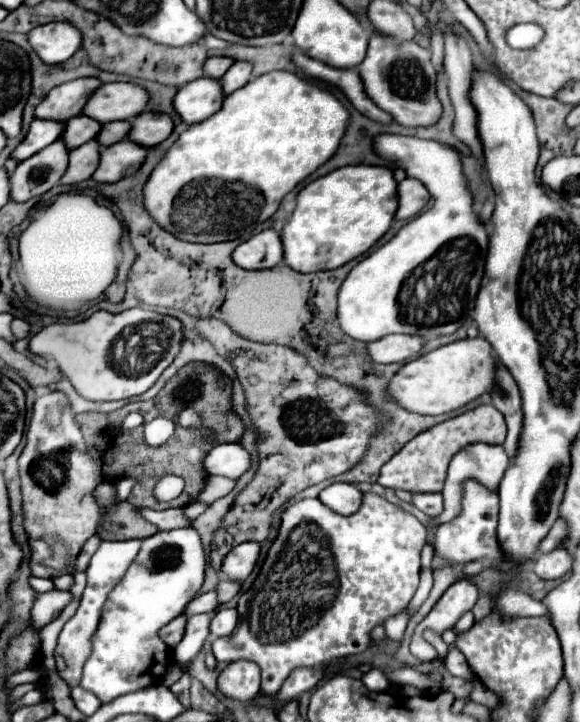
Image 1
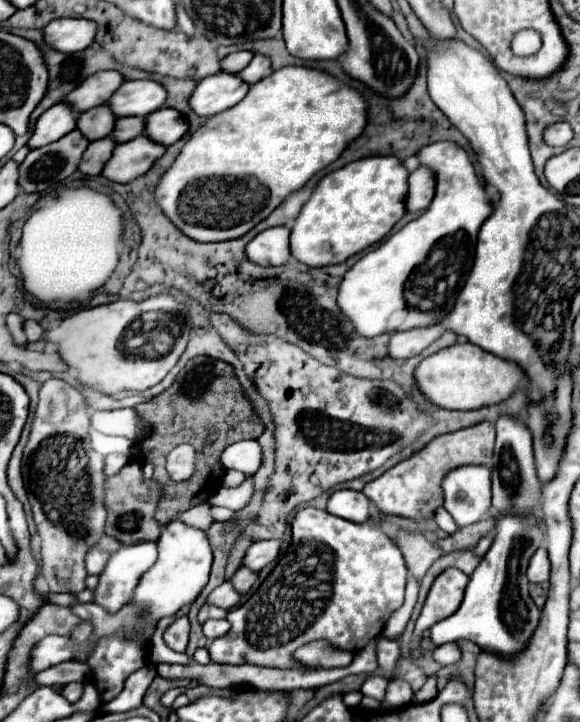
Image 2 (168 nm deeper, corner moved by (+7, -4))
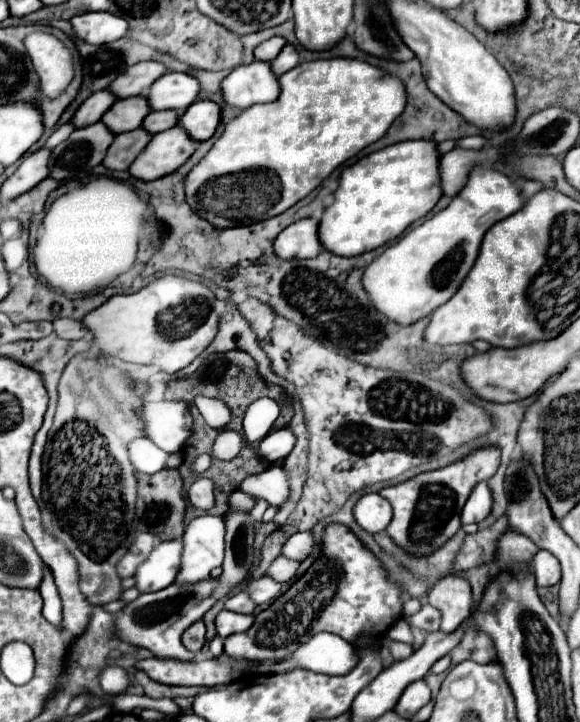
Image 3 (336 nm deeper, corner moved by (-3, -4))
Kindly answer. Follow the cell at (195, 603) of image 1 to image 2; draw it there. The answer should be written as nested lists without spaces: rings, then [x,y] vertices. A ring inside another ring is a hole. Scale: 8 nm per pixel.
[[[225,581],[225,583],[221,583],[221,585],[207,597],[207,603],[219,605],[219,607],[223,607],[223,609],[233,609],[233,607],[239,605],[241,597],[243,597],[243,595],[233,589],[231,581]]]

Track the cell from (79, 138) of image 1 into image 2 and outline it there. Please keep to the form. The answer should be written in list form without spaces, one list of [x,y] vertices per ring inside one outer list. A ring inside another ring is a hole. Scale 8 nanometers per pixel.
[[[101,105],[101,107],[95,107],[91,111],[81,113],[79,119],[77,119],[77,129],[81,129],[81,133],[89,141],[97,141],[97,139],[107,137],[107,135],[113,133],[115,121],[117,121],[117,117],[113,115],[111,107]]]

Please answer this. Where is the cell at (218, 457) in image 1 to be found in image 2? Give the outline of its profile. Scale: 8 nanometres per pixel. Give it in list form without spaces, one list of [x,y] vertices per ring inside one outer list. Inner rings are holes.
[[[255,439],[233,443],[221,453],[221,465],[225,469],[237,469],[245,475],[253,475],[261,467],[261,461],[263,461],[263,451],[259,441]]]

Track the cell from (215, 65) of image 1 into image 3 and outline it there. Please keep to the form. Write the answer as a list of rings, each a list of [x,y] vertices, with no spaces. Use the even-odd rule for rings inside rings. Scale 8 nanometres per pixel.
[[[273,37],[273,39],[267,39],[261,45],[257,45],[255,51],[253,51],[253,55],[255,55],[257,61],[269,63],[269,61],[273,61],[277,57],[277,53],[279,53],[279,49],[283,45],[285,45],[285,39],[283,37]]]

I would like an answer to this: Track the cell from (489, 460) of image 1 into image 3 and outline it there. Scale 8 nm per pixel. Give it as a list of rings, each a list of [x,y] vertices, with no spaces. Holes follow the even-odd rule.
[[[477,483],[461,511],[461,521],[463,523],[479,523],[485,517],[489,517],[493,507],[493,493],[487,483]]]

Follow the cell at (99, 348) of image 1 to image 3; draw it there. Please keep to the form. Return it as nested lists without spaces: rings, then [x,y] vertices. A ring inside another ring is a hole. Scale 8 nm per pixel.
[[[165,275],[133,295],[111,297],[107,303],[87,313],[81,323],[91,333],[93,337],[91,341],[101,355],[115,357],[127,363],[137,363],[137,365],[157,365],[163,373],[177,373],[179,369],[187,367],[213,341],[219,323],[217,315],[213,313],[213,301],[215,295],[207,285],[175,275]]]

